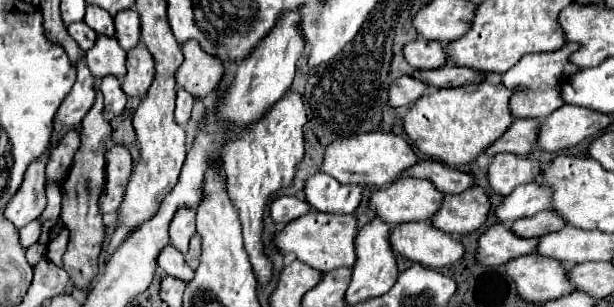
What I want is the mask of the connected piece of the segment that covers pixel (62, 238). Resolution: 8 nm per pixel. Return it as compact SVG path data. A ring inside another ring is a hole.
M62 227L60 233L46 245L46 247L48 247L48 255L46 255L46 257L48 257L52 263L56 263L58 267L62 267L62 255L66 253L66 243L68 243L68 229Z

